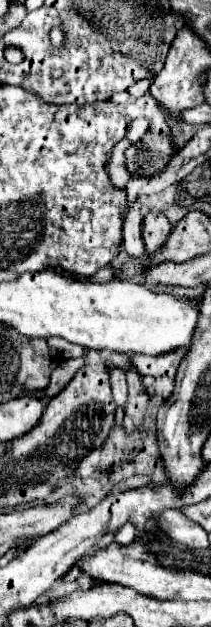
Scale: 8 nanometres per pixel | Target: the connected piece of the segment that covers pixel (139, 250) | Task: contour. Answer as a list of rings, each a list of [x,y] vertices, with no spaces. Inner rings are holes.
[[[134,201],[134,205],[130,207],[126,221],[124,221],[124,249],[128,251],[128,255],[146,255],[144,243],[142,243],[142,235],[140,235],[140,223],[142,221],[142,211],[138,201]]]

